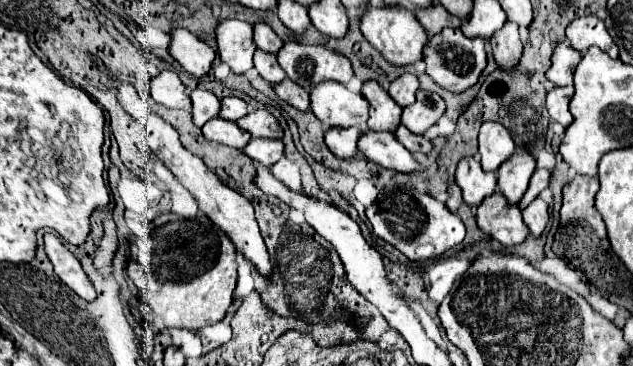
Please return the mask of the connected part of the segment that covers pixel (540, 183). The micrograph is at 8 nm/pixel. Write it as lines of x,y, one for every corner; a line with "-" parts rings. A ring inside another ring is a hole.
536,169
534,171
534,175
532,175
532,179
530,179
530,185
528,185
528,191
524,193
524,197
522,197
522,201
518,203
520,205
520,209
526,209
546,187
548,187
548,183
550,183
550,169

